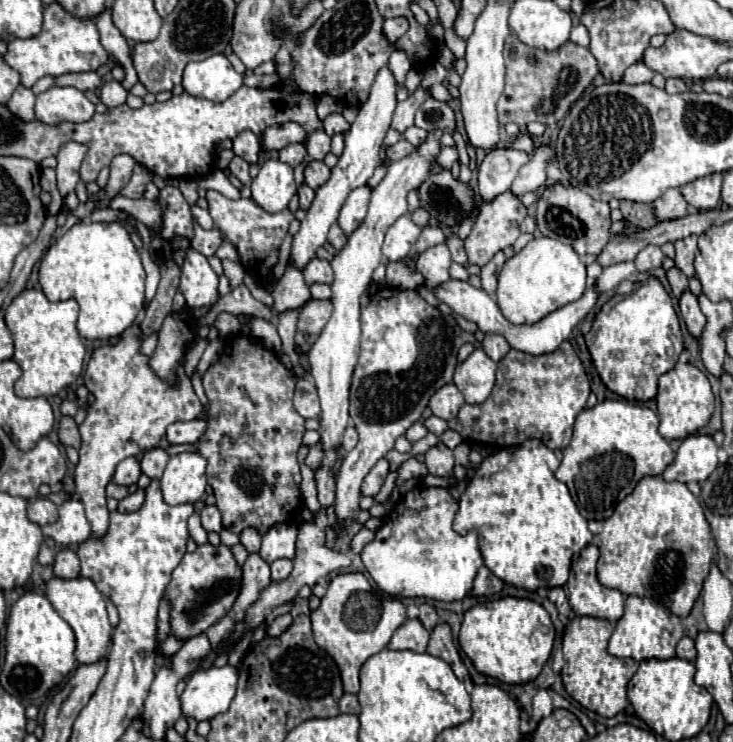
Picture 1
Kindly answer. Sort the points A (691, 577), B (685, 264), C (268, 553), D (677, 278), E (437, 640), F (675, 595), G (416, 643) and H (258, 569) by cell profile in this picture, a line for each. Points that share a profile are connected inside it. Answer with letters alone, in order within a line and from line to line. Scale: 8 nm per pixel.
A F
B
C
D
E
G
H

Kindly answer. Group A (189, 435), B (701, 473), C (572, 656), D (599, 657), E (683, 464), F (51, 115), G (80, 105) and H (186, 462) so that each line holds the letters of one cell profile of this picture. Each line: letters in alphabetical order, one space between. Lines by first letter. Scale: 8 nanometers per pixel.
A
B E
C D
F G
H

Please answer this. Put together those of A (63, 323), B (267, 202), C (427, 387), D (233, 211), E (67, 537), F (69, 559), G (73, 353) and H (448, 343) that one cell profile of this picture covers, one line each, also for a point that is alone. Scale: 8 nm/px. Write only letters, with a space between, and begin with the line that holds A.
A G
B
C H
D
E
F

